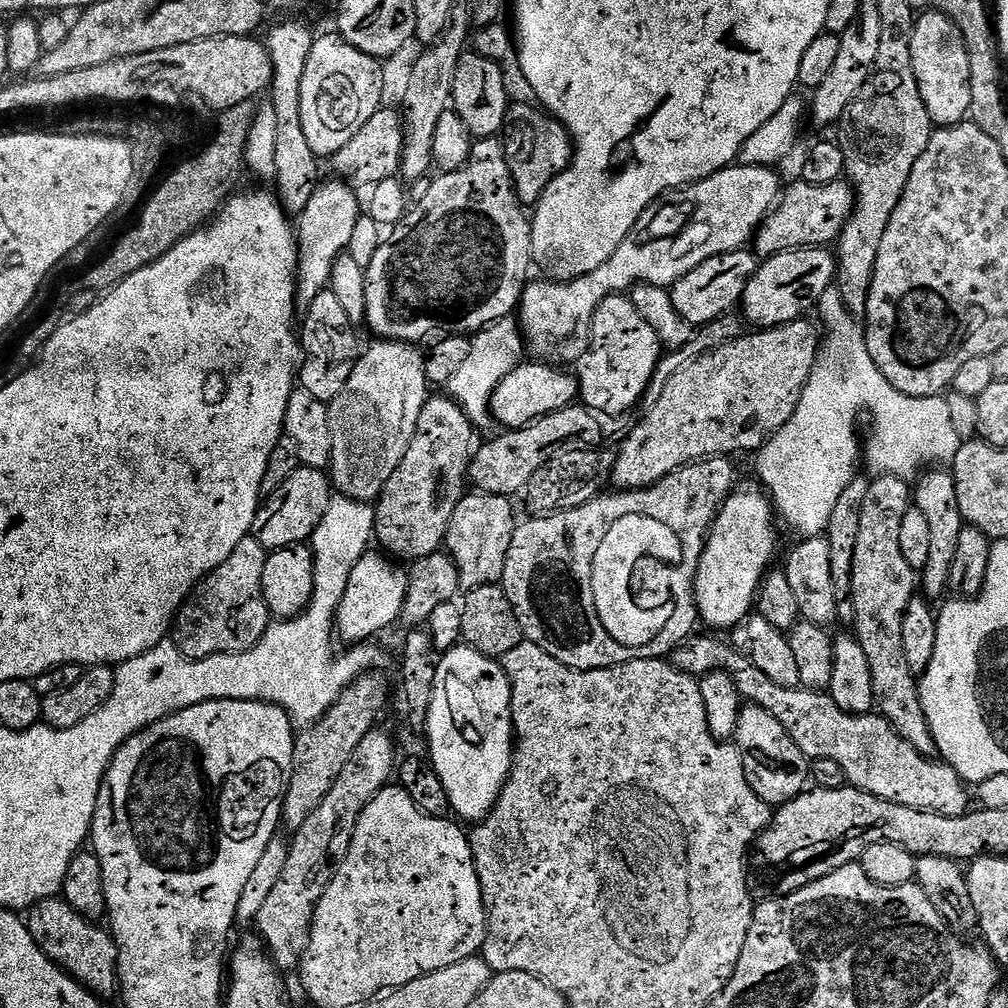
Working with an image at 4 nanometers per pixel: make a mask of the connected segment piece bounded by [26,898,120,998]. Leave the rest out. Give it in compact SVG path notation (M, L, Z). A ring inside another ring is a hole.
M63 898L43 900L27 909L26 923L37 946L83 988L101 998L117 995L120 982L118 946L107 927L87 920Z

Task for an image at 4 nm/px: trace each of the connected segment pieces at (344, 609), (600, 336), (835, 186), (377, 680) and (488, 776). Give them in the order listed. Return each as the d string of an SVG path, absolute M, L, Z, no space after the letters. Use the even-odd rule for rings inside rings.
M369 550L350 570L350 582L346 586L346 594L342 594L342 602L336 611L335 631L345 640L345 645L359 646L371 641L371 636L384 632L392 623L400 620L404 609L404 599L408 589L408 572L395 568L383 551Z
M624 294L607 296L592 319L592 337L588 340L586 354L582 354L574 368L579 399L593 412L623 417L623 412L643 401L661 355L658 334L650 330L650 322L638 314L631 298Z
M803 178L797 179L797 184L792 184L783 189L778 201L778 207L765 218L760 226L760 231L754 237L754 252L757 257L767 258L789 252L791 248L822 248L837 243L846 226L852 211L856 209L856 189L848 183L847 179L835 180L826 186L807 184Z
M380 670L359 676L334 702L330 711L317 724L309 724L296 737L292 777L284 795L282 824L286 829L295 830L318 810L322 798L330 794L330 786L338 782L338 774L346 770L346 762L354 758L358 742L366 738L377 727L376 719L388 704L388 680Z
M467 646L451 648L436 661L434 674L434 698L430 698L430 714L428 715L427 759L432 761L442 786L446 786L448 807L461 821L485 820L496 807L502 794L504 784L512 769L512 753L514 751L514 733L512 730L512 687L504 665L499 659L478 654L478 650Z

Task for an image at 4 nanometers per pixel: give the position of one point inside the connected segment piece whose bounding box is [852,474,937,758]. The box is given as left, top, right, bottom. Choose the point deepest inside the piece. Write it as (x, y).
(883, 584)

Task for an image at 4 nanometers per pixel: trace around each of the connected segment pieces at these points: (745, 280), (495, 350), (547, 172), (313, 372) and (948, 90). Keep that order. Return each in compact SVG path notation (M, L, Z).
M748 250L706 258L702 266L694 266L690 274L678 278L678 282L672 285L670 291L674 307L693 326L703 326L712 320L719 320L720 317L729 315L735 309L732 308L735 304L737 307L743 301L746 286L754 278L757 267L757 257Z
M515 319L497 320L489 324L487 328L475 333L471 337L470 355L466 362L450 378L446 385L446 392L449 397L460 404L462 411L469 417L477 429L484 428L487 424L493 423L492 419L492 392L522 363L523 352L526 352L526 341L520 331L519 323Z
M513 103L504 119L502 133L504 157L510 166L514 190L525 206L534 206L539 202L546 186L566 171L574 155L572 135L564 129L564 125L543 107L532 104Z
M330 290L320 292L318 298L310 302L310 310L303 313L302 320L304 325L299 325L298 339L304 357L298 372L298 384L314 394L314 398L329 405L334 398L338 398L338 394L342 394L346 382L350 382L350 374L360 358L362 343L356 337L358 328L350 322L337 295Z
M928 10L917 15L912 25L910 58L914 62L914 78L918 78L918 90L922 94L922 102L926 102L926 110L930 114L933 125L947 126L949 124L965 123L972 111L970 54L964 41L964 34L958 25L944 12Z

